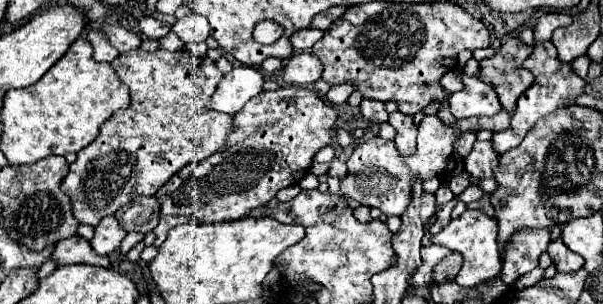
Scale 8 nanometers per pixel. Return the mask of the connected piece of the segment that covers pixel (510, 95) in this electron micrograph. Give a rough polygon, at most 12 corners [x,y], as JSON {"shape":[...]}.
{"shape":[[507,40],[481,62],[481,80],[491,84],[501,106],[515,110],[533,84],[521,64],[531,46]]}

